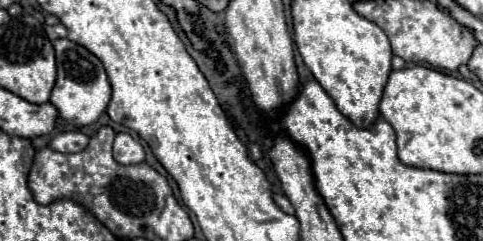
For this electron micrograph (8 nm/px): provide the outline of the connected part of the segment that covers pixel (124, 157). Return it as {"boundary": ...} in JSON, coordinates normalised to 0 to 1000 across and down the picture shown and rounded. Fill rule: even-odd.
{"boundary":[[[242,552],[234,585],[238,668],[251,685],[280,685],[300,668],[300,627],[288,585],[280,585],[267,552]]]}

